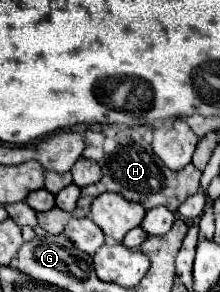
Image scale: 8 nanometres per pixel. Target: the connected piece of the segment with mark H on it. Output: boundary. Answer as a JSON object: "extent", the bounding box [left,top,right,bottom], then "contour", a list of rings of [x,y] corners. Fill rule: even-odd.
{"extent":[36,139,202,235],"contour":[[[130,139],[124,145],[118,145],[118,151],[112,153],[104,163],[110,163],[110,165],[104,167],[102,179],[96,185],[88,185],[88,187],[82,189],[80,199],[78,199],[74,211],[62,211],[60,207],[52,207],[50,211],[36,215],[38,217],[38,225],[42,229],[46,229],[48,233],[54,233],[54,235],[62,233],[64,225],[68,223],[70,217],[86,217],[90,213],[90,205],[92,205],[94,197],[98,197],[102,191],[120,193],[128,201],[142,203],[144,209],[152,209],[152,207],[164,205],[170,211],[176,211],[186,201],[186,197],[194,195],[200,189],[200,175],[202,173],[194,165],[186,165],[178,173],[166,169],[166,165],[154,155],[152,147],[144,139],[136,139],[136,141]]]}

